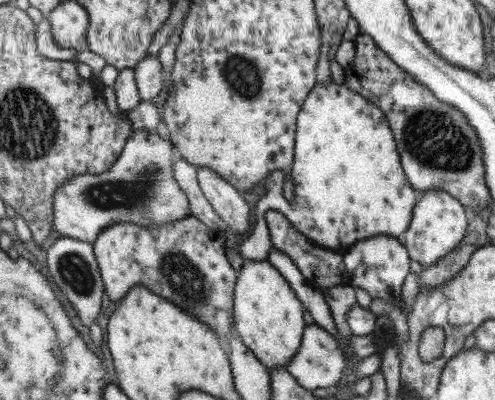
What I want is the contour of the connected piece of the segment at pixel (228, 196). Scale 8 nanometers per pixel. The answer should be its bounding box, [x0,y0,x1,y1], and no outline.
[198,167,253,234]

